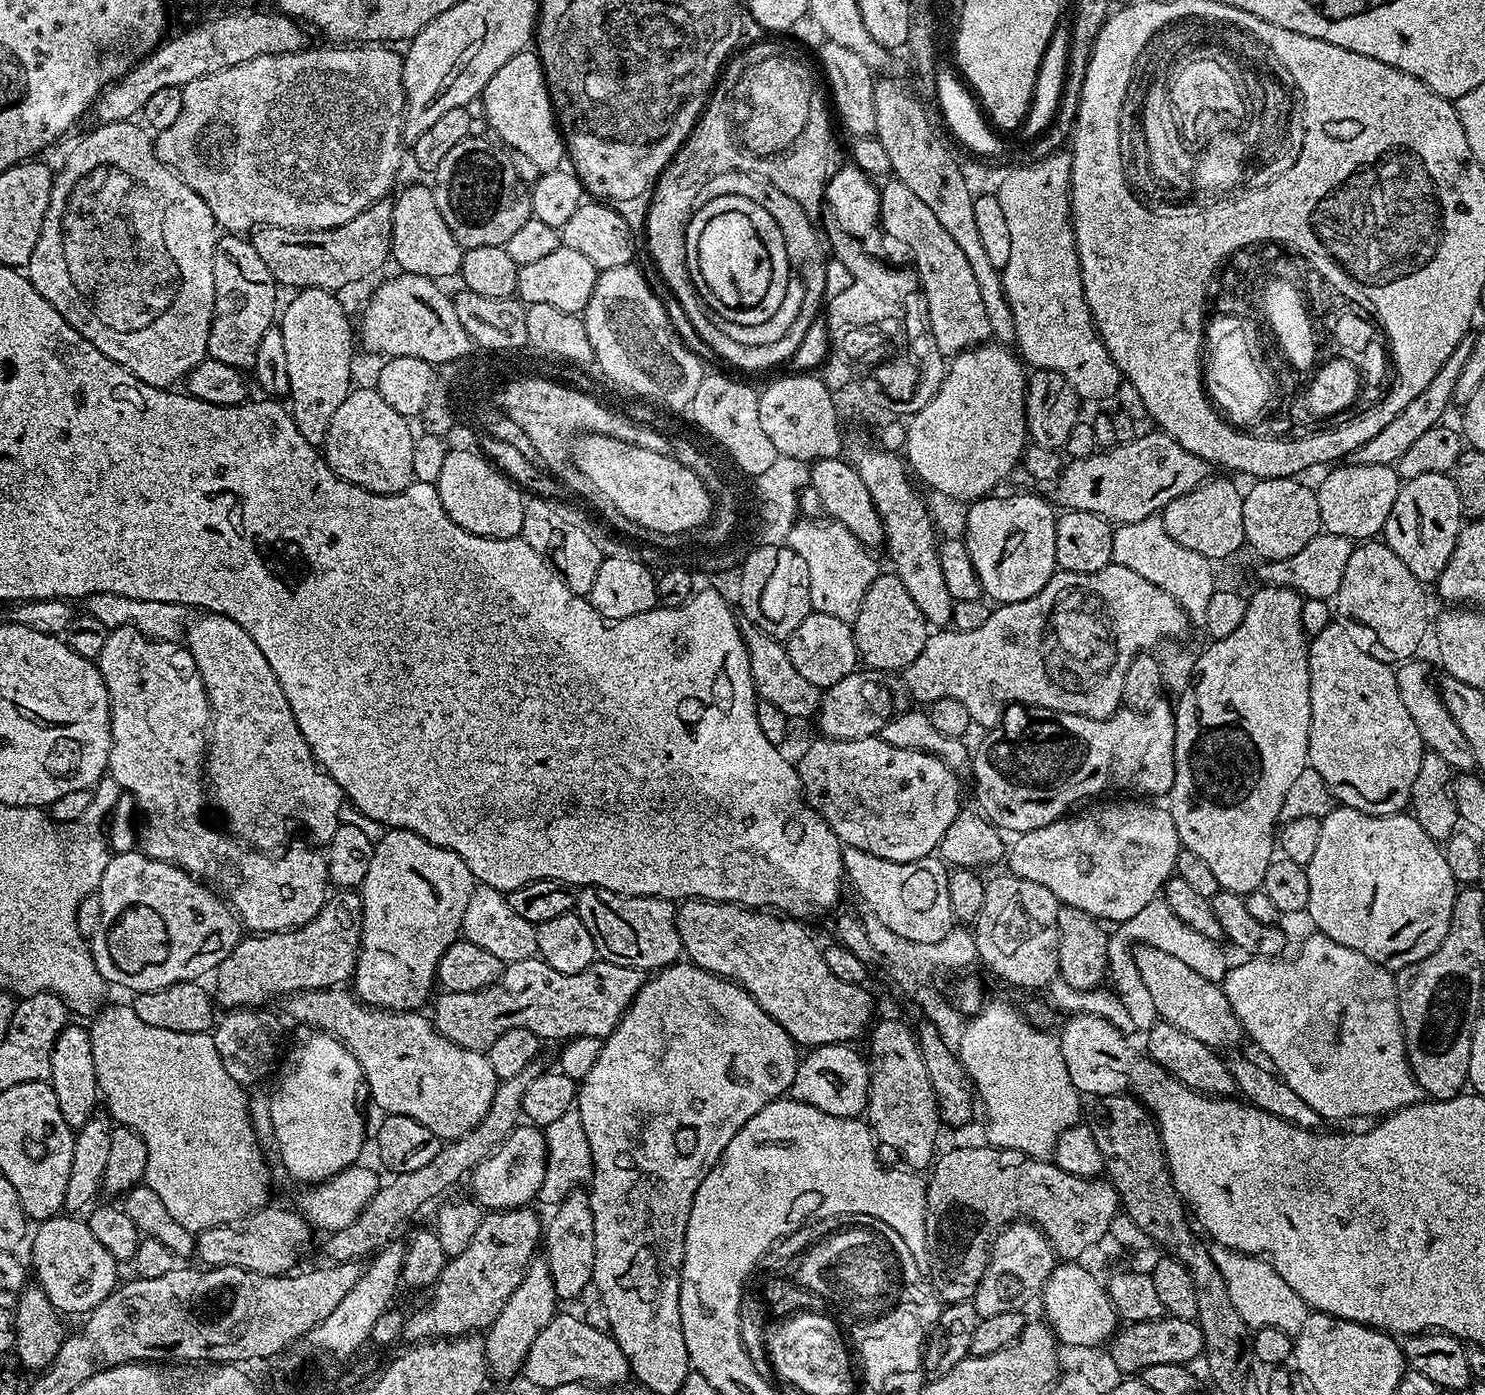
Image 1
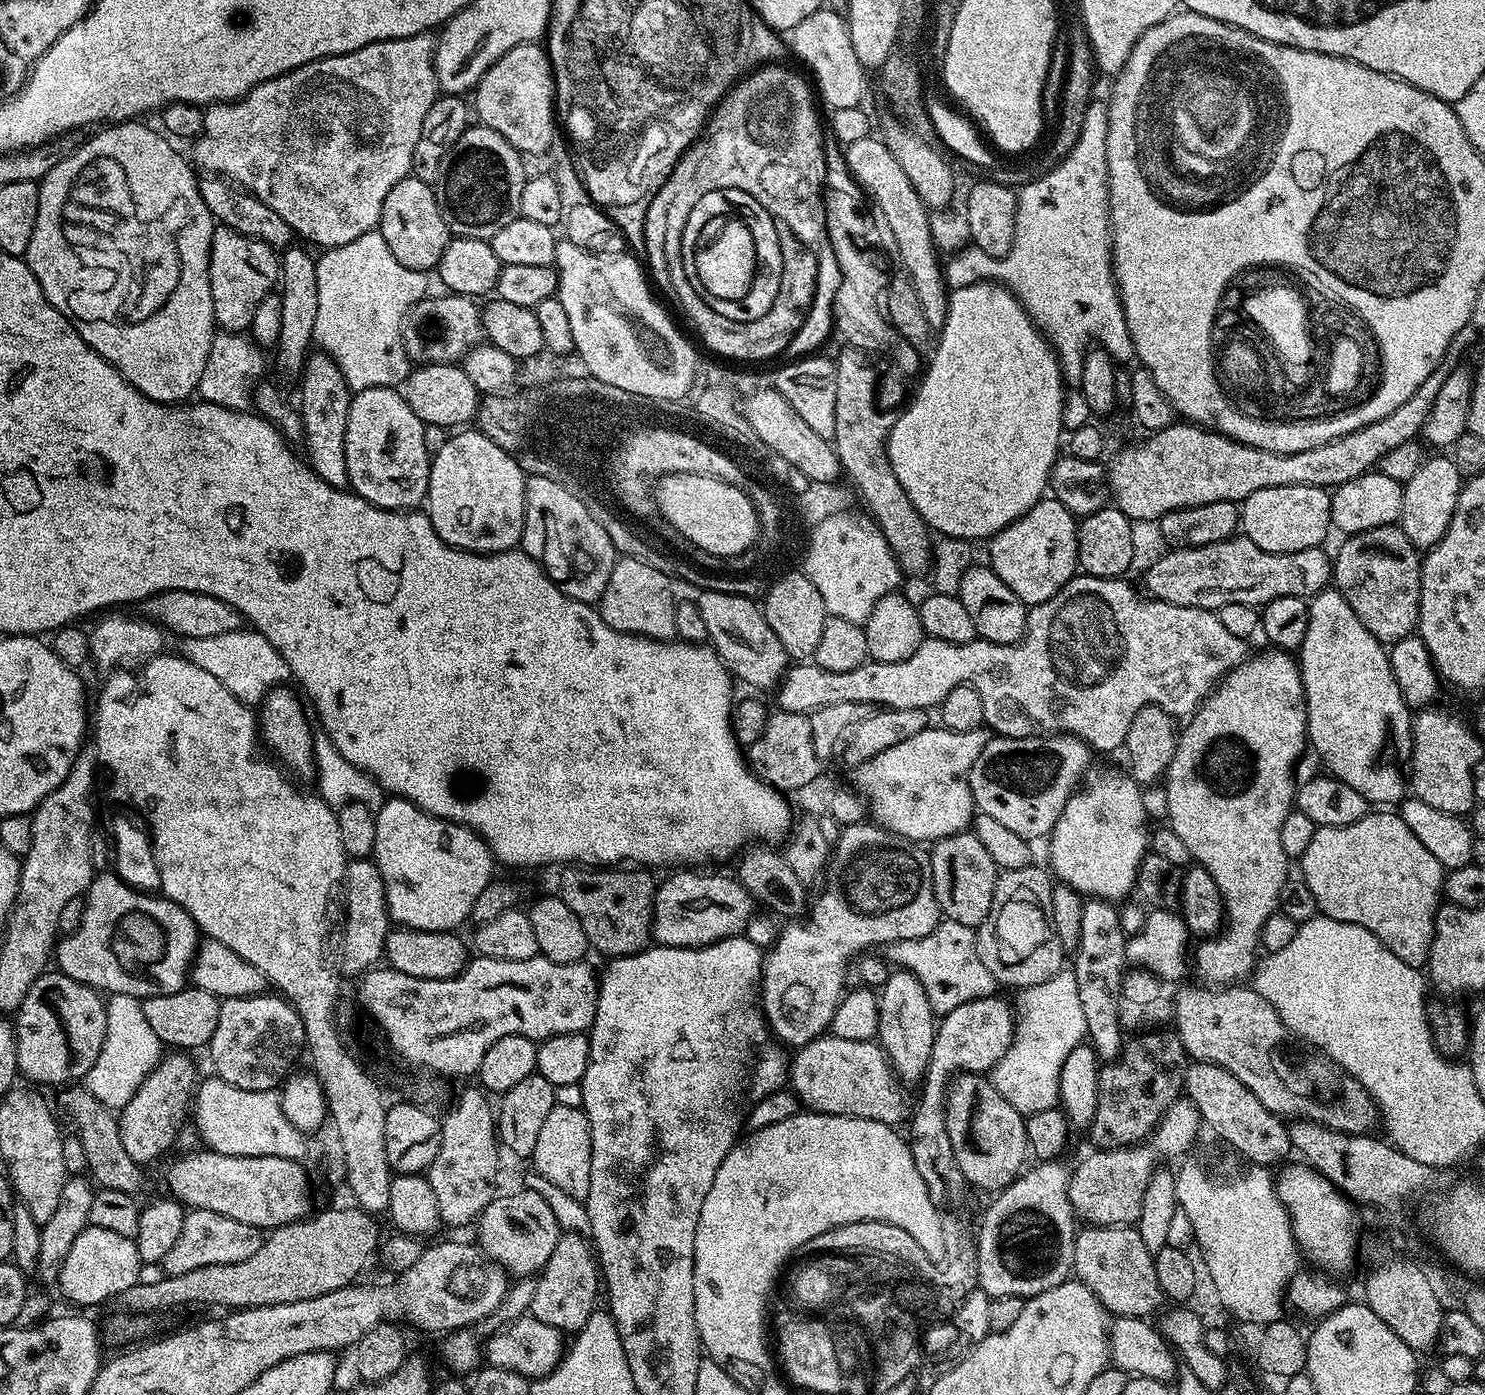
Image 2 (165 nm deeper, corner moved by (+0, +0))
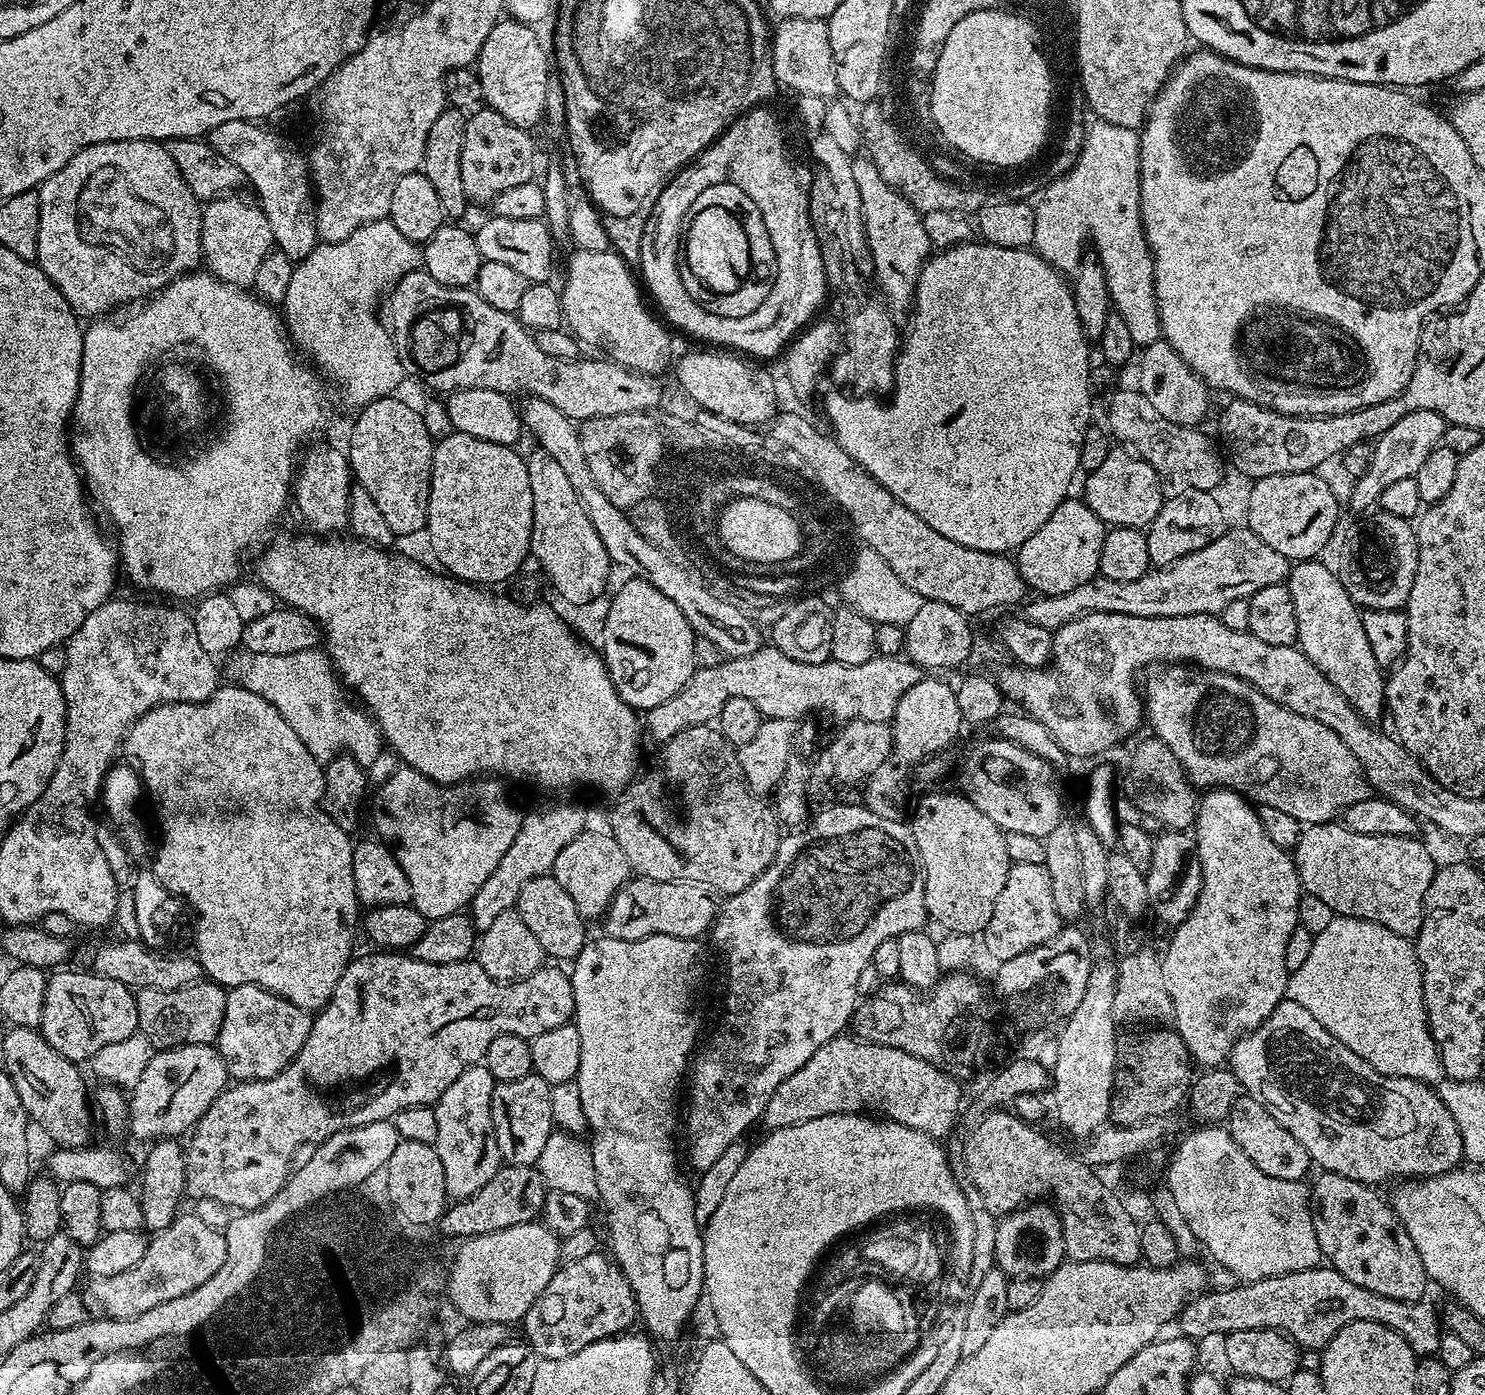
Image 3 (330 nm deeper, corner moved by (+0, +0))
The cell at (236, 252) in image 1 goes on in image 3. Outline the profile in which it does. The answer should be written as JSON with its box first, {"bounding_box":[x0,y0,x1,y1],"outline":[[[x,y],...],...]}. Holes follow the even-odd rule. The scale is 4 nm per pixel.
{"bounding_box":[200,194,274,289],"outline":[[[225,194],[207,201],[200,214],[200,250],[207,271],[218,277],[222,282],[235,284],[236,287],[247,289],[254,282],[254,274],[258,274],[258,266],[274,245],[270,234],[270,222],[266,222],[266,214],[260,209],[259,203],[243,200],[240,194]]]}

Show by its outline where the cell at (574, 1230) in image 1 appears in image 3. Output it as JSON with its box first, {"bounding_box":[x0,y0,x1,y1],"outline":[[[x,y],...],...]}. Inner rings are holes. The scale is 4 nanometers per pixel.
{"bounding_box":[522,1250,637,1360],"outline":[[[597,1250],[587,1254],[584,1258],[572,1261],[556,1269],[554,1278],[542,1290],[542,1294],[530,1306],[530,1310],[524,1315],[522,1327],[524,1327],[523,1339],[531,1346],[541,1360],[553,1360],[554,1358],[570,1358],[570,1354],[578,1354],[585,1346],[594,1342],[602,1342],[611,1336],[627,1333],[632,1323],[637,1323],[636,1299],[634,1290],[630,1290],[630,1282],[622,1274],[622,1270],[616,1261],[603,1256],[603,1251]]]}

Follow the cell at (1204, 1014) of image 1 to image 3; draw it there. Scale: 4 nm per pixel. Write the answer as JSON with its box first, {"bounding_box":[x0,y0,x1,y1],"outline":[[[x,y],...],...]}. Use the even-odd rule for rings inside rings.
{"bounding_box":[1226,998,1464,1186],"outline":[[[1287,998],[1281,1000],[1279,1006],[1270,1014],[1270,1018],[1262,1021],[1260,1027],[1255,1028],[1253,1032],[1247,1032],[1234,1045],[1226,1064],[1234,1074],[1234,1078],[1238,1078],[1241,1089],[1247,1095],[1254,1097],[1272,1115],[1274,1122],[1278,1122],[1280,1128],[1285,1128],[1287,1132],[1294,1134],[1294,1138],[1298,1138],[1298,1142],[1302,1142],[1306,1154],[1312,1159],[1313,1165],[1317,1169],[1342,1174],[1346,1178],[1369,1186],[1381,1186],[1380,1184],[1386,1183],[1387,1180],[1407,1182],[1413,1178],[1437,1176],[1443,1172],[1451,1172],[1461,1163],[1464,1155],[1462,1138],[1458,1134],[1454,1118],[1450,1118],[1450,1112],[1446,1110],[1435,1087],[1424,1084],[1420,1080],[1411,1080],[1401,1076],[1382,1076],[1379,1072],[1375,1072],[1366,1061],[1358,1058],[1358,1054],[1354,1054],[1354,1050],[1342,1046],[1342,1042],[1338,1042],[1338,1038],[1334,1038],[1334,1034],[1330,1034],[1326,1030],[1326,1026],[1322,1026],[1322,1022],[1318,1022],[1318,1018],[1314,1018],[1314,1014],[1310,1014],[1310,1010],[1306,1010],[1306,1006],[1302,1006],[1298,1002]]]}

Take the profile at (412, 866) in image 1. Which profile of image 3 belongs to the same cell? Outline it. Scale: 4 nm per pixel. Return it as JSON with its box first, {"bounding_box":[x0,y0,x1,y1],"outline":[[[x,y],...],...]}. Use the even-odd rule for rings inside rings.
{"bounding_box":[370,766,524,921],"outline":[[[400,766],[397,767],[396,773],[390,779],[385,780],[375,789],[376,797],[374,797],[374,792],[370,800],[370,816],[372,812],[372,824],[376,827],[377,832],[375,835],[382,838],[383,843],[392,847],[392,857],[395,858],[400,869],[406,874],[406,882],[410,882],[411,905],[424,915],[425,921],[446,918],[446,914],[454,914],[467,909],[471,905],[474,894],[478,894],[482,882],[486,882],[486,878],[490,878],[490,874],[494,874],[494,866],[498,866],[498,862],[502,862],[502,854],[506,854],[506,850],[510,850],[510,842],[514,842],[515,836],[518,835],[520,823],[524,820],[524,812],[508,797],[504,784],[505,781],[500,778],[473,778],[459,784],[439,784],[422,774],[418,774],[418,770]]]}

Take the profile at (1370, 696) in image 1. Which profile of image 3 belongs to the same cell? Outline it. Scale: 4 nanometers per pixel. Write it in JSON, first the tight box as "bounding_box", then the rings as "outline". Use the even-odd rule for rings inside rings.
{"bounding_box":[1286,558,1386,722],"outline":[[[1313,558],[1293,563],[1286,581],[1290,598],[1294,598],[1294,614],[1298,614],[1298,647],[1326,678],[1330,678],[1360,716],[1376,722],[1386,712],[1385,669],[1378,666],[1370,651],[1366,630],[1362,630],[1361,609],[1350,598],[1346,586],[1342,586],[1339,575],[1333,569],[1331,572],[1322,561]]]}

